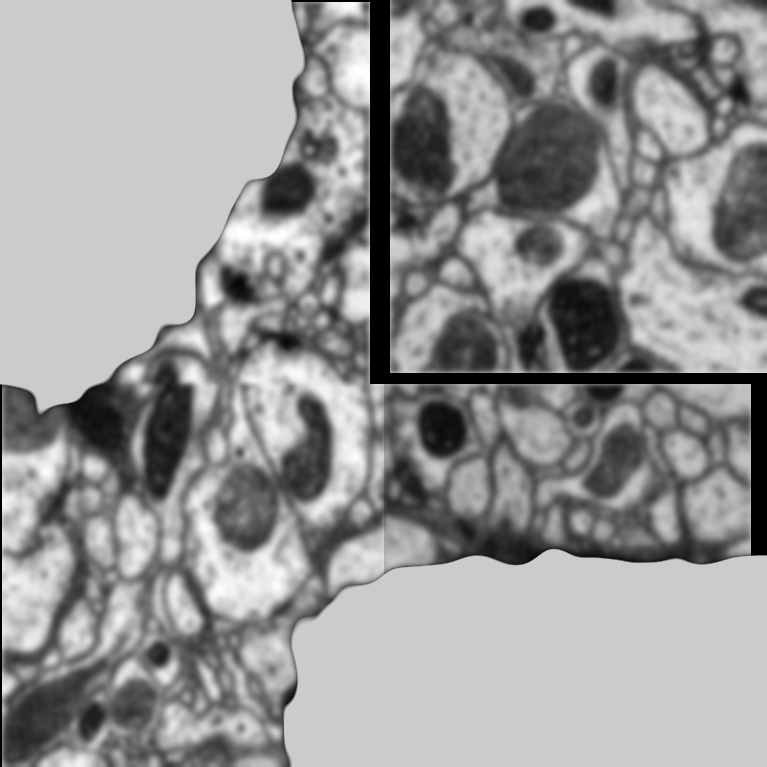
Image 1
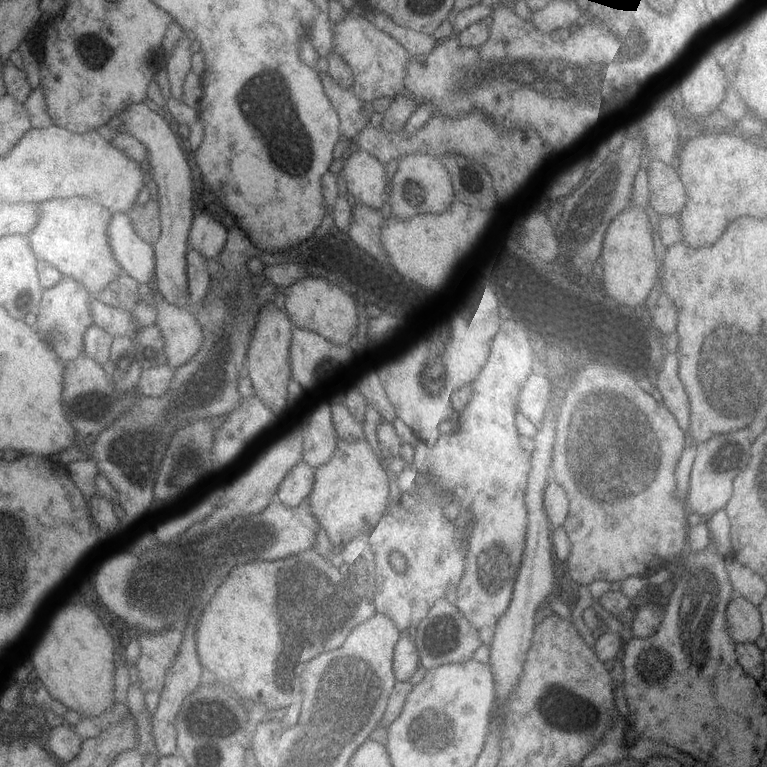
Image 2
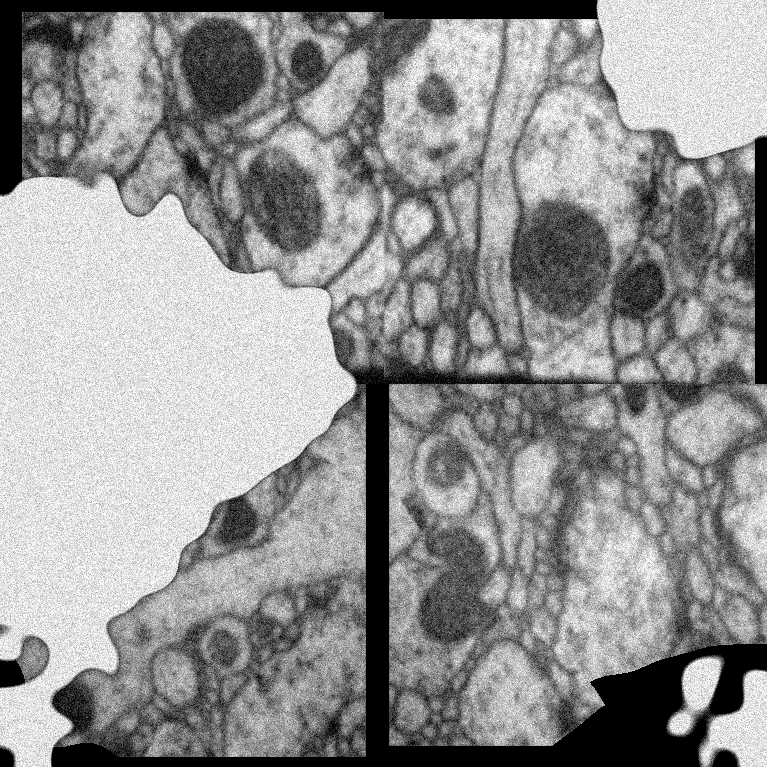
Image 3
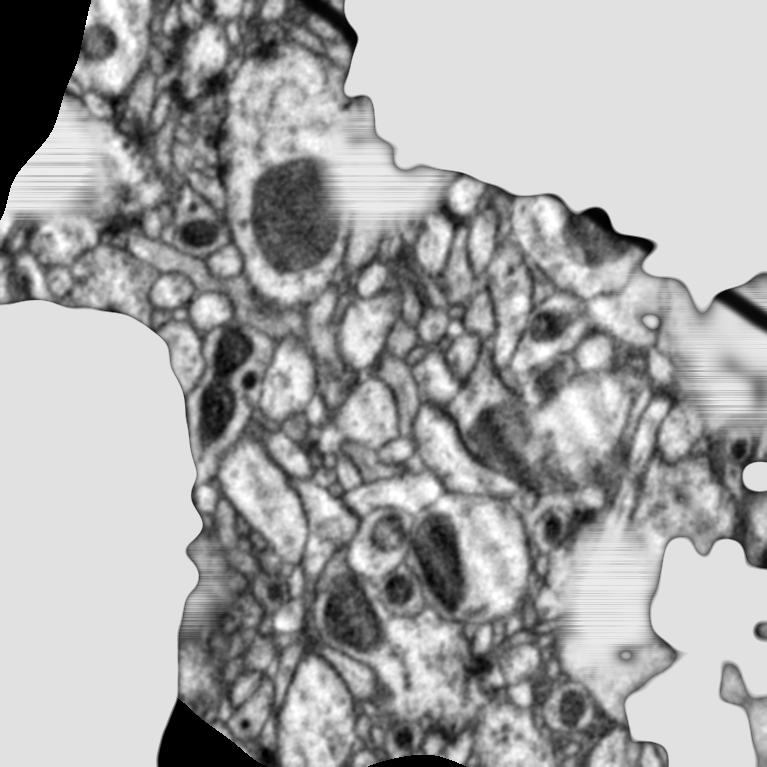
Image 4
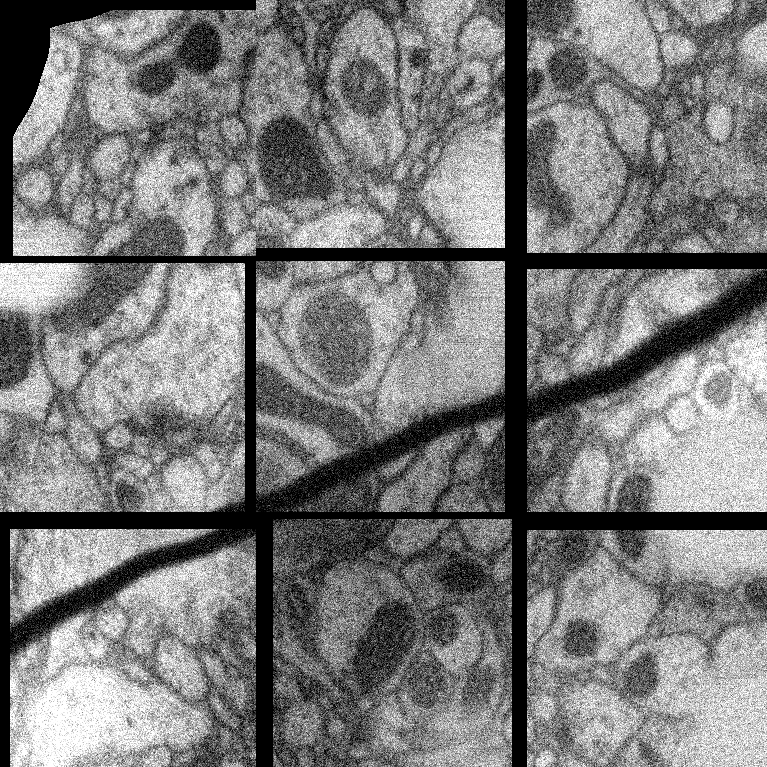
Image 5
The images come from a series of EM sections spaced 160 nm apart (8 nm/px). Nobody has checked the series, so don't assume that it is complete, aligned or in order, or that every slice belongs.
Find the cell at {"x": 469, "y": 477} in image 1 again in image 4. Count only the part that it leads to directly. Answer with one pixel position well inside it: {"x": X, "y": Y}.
{"x": 369, "y": 418}

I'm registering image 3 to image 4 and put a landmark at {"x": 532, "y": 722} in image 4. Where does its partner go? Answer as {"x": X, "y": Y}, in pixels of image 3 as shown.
{"x": 270, "y": 670}

